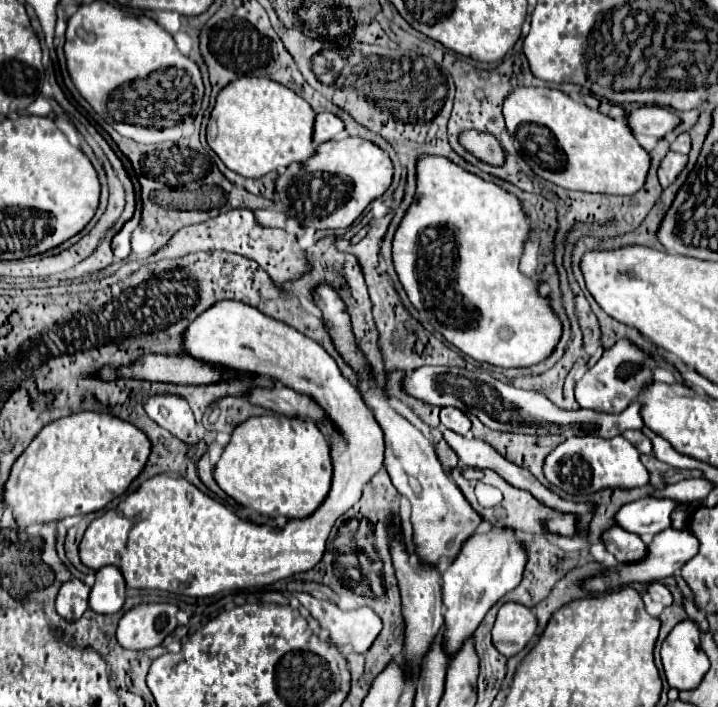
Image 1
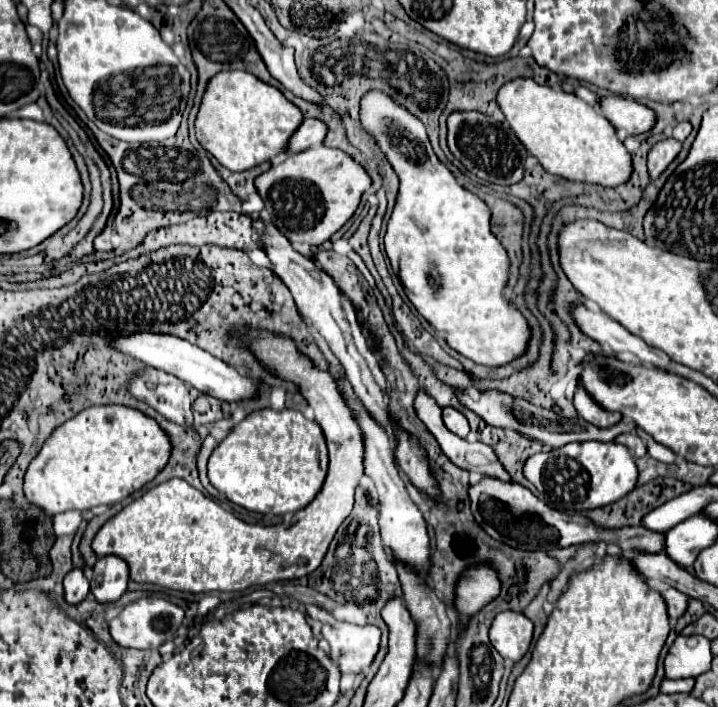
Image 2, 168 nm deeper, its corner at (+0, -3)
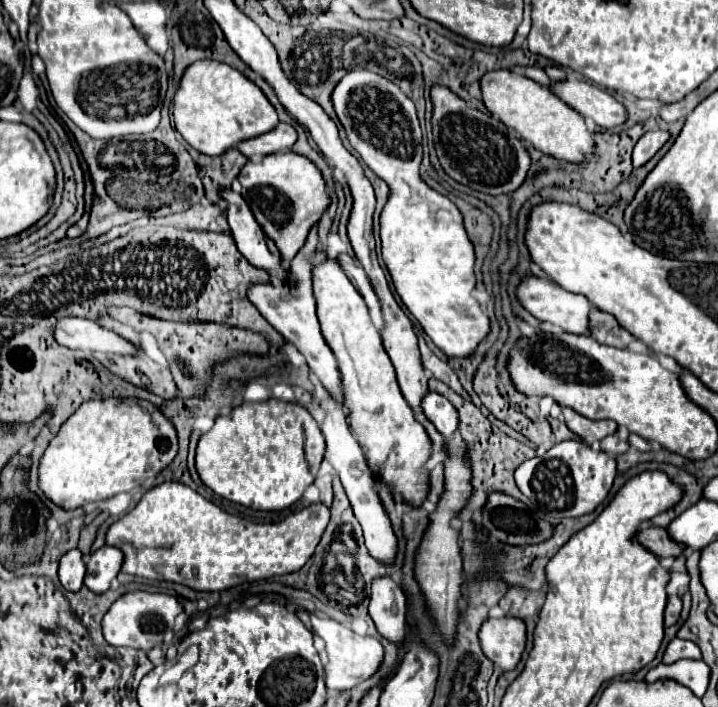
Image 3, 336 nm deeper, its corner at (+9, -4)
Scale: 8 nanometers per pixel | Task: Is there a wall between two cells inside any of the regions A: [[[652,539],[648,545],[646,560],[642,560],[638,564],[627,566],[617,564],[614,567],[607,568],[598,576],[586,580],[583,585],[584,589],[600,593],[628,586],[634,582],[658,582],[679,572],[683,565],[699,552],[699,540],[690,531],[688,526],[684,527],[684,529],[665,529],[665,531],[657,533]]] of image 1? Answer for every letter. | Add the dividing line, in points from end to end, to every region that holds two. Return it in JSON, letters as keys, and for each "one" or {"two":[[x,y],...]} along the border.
{"A":"one"}

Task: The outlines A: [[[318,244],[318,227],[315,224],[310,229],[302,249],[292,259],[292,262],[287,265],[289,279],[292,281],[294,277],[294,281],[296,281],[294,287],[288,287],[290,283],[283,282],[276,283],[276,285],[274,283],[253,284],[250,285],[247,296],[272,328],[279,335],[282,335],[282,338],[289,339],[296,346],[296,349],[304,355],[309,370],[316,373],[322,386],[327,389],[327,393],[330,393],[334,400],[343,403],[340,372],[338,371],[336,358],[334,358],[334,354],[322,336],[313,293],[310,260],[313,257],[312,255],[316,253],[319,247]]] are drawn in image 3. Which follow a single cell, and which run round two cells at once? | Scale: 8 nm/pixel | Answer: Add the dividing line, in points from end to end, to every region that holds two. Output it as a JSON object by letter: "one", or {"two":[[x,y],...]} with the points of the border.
{"A":"one"}

